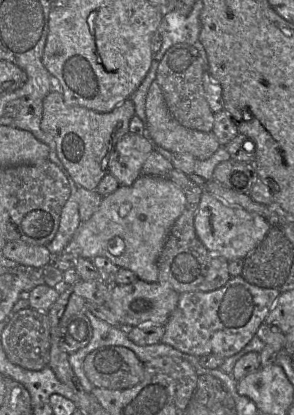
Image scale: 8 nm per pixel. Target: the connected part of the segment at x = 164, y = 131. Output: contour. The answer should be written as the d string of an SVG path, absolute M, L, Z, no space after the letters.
M154 80L148 90L146 97L146 136L156 145L176 153L188 153L193 155L198 161L210 158L220 147L220 143L215 134L190 129L181 125L171 114L166 104L161 86Z

